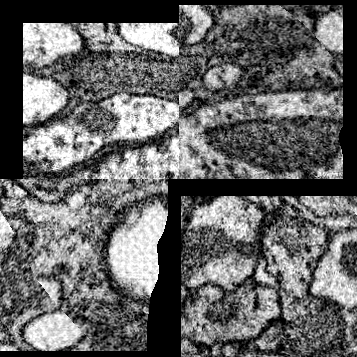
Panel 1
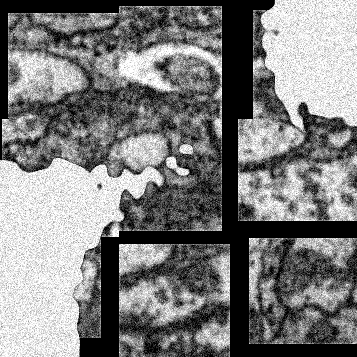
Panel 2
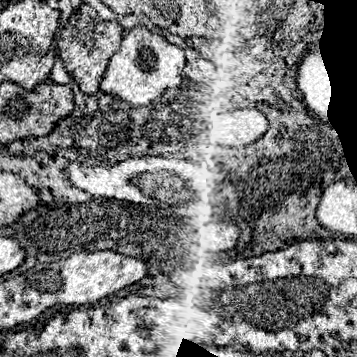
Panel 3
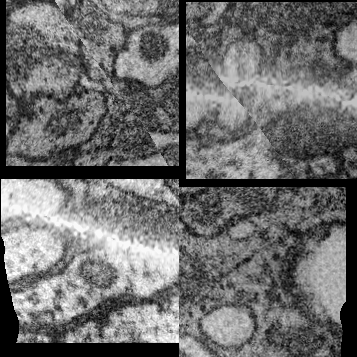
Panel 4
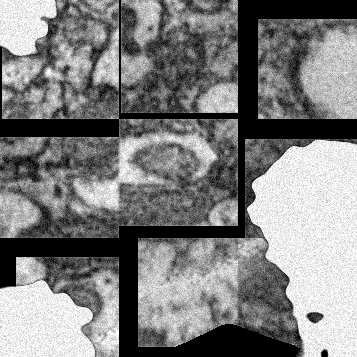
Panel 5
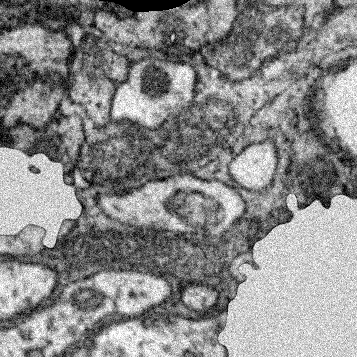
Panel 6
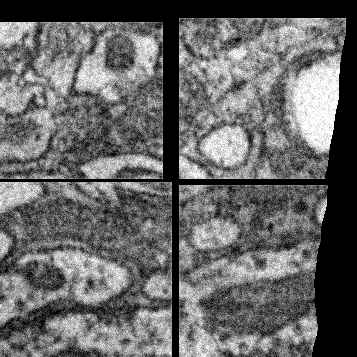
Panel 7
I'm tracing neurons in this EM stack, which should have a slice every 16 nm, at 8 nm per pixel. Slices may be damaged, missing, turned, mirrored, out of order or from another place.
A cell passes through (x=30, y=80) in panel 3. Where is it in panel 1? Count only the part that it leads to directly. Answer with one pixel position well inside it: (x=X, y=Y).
(x=218, y=243)

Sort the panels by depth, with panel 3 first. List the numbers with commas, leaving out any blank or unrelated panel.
3, 2, 1, 5, 4, 6, 7

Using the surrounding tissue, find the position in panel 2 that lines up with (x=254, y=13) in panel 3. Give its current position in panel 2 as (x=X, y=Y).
(x=79, y=141)

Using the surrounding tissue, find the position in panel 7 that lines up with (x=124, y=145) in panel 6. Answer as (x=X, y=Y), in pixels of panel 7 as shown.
(x=83, y=117)

